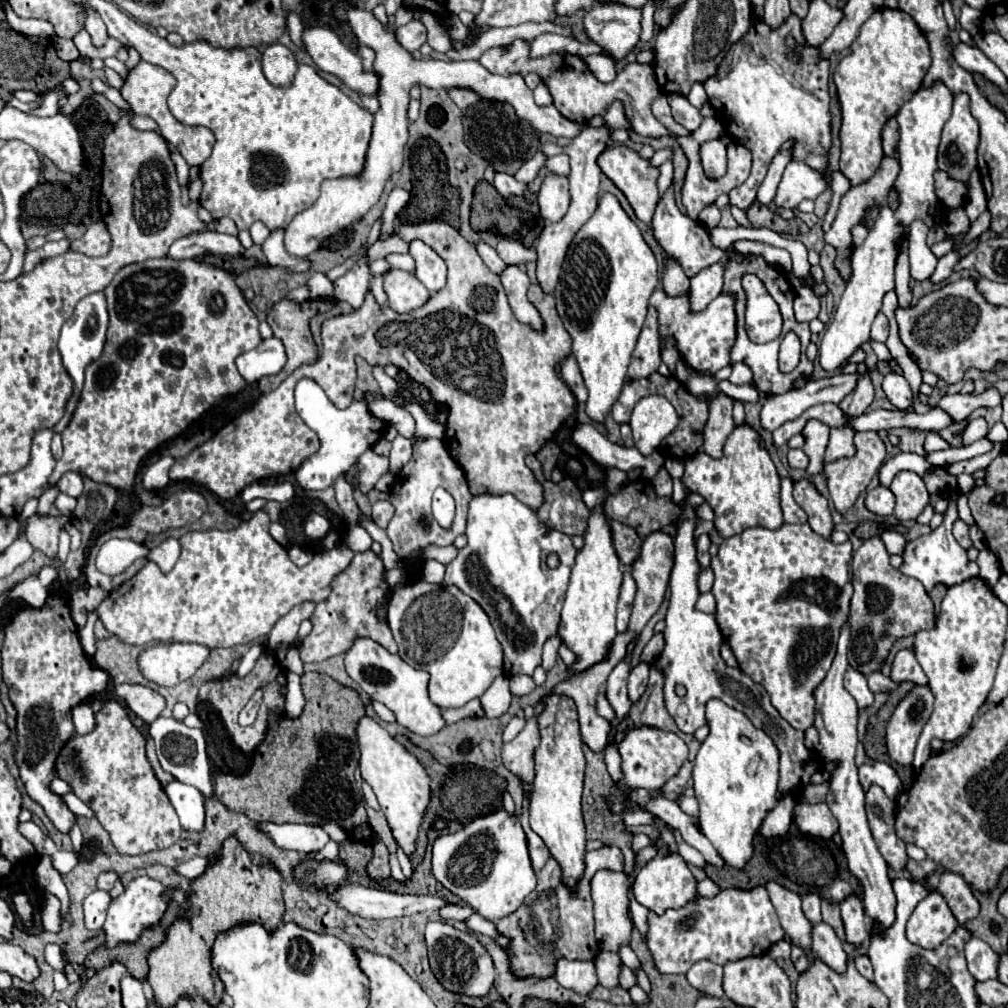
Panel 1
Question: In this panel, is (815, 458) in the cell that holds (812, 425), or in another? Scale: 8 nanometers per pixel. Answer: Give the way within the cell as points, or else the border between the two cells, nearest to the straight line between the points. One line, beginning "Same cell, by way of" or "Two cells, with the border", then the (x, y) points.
Same cell, by way of (813, 442)

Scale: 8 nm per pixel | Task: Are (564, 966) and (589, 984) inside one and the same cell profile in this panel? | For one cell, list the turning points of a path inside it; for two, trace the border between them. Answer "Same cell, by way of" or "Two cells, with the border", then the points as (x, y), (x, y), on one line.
Same cell, by way of (574, 979)

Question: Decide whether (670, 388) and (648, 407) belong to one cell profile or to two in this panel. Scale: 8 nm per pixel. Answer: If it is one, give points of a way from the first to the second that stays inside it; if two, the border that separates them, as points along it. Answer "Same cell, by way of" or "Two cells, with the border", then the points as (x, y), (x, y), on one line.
Two cells, with the border (629, 423), (635, 404), (639, 400), (652, 395), (665, 397), (675, 407), (679, 423), (675, 431), (662, 441), (660, 450)

